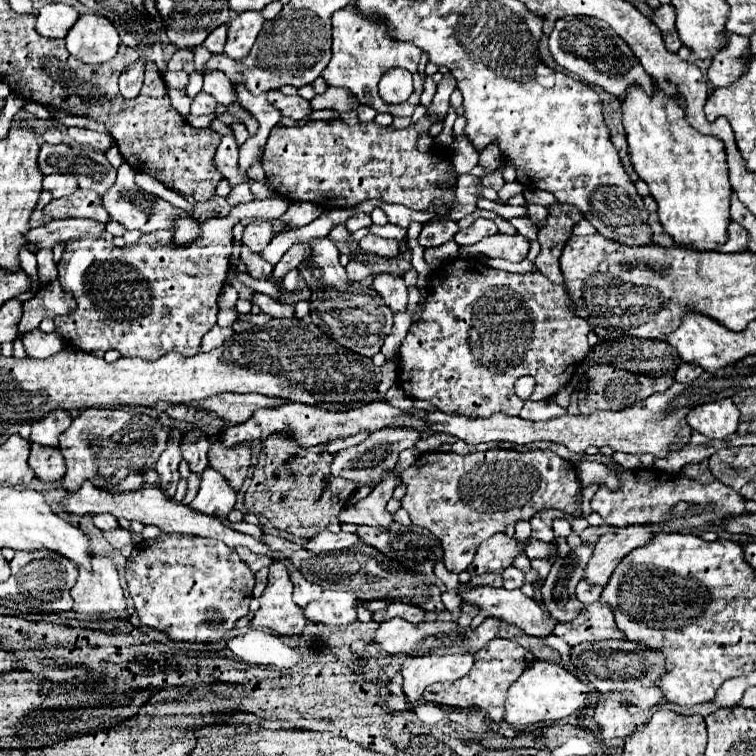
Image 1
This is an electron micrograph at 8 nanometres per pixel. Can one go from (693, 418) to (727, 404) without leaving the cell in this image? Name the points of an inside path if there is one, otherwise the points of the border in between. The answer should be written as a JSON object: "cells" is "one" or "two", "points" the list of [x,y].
{"cells":"one","points":[[708,408],[719,412]]}

